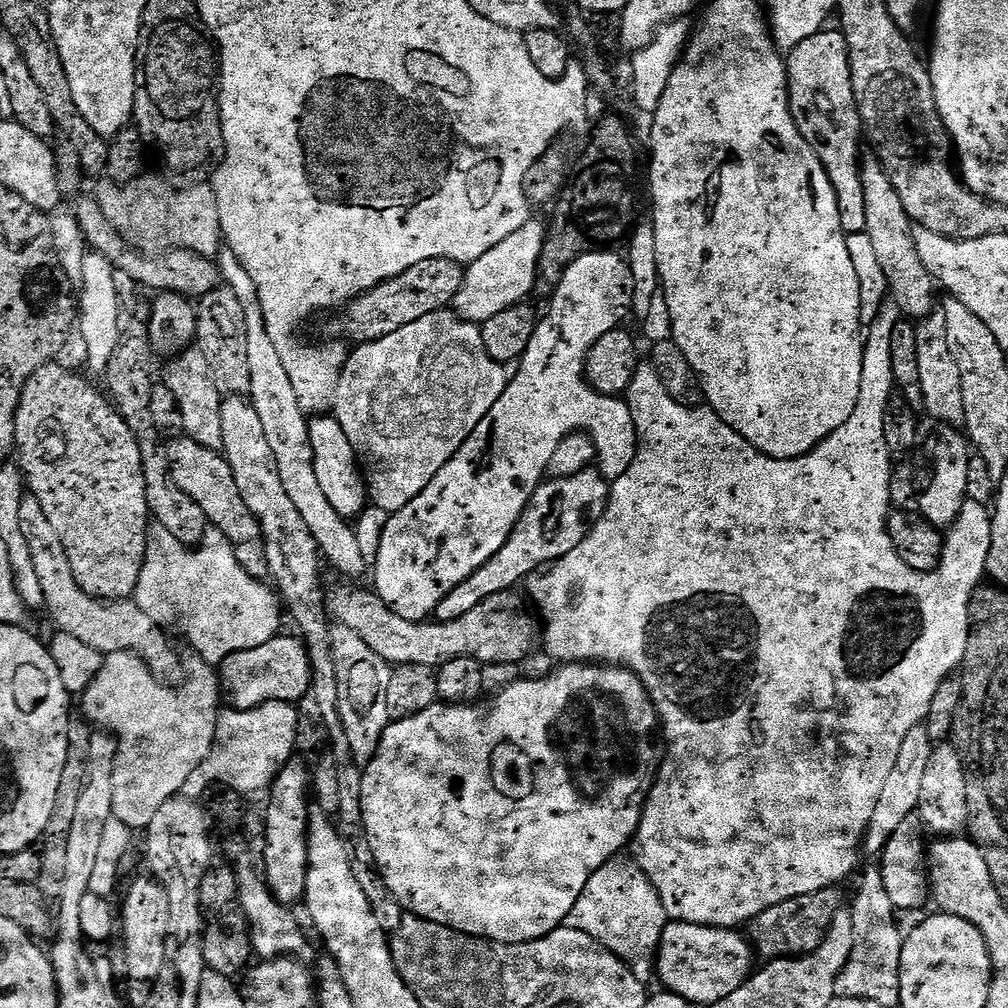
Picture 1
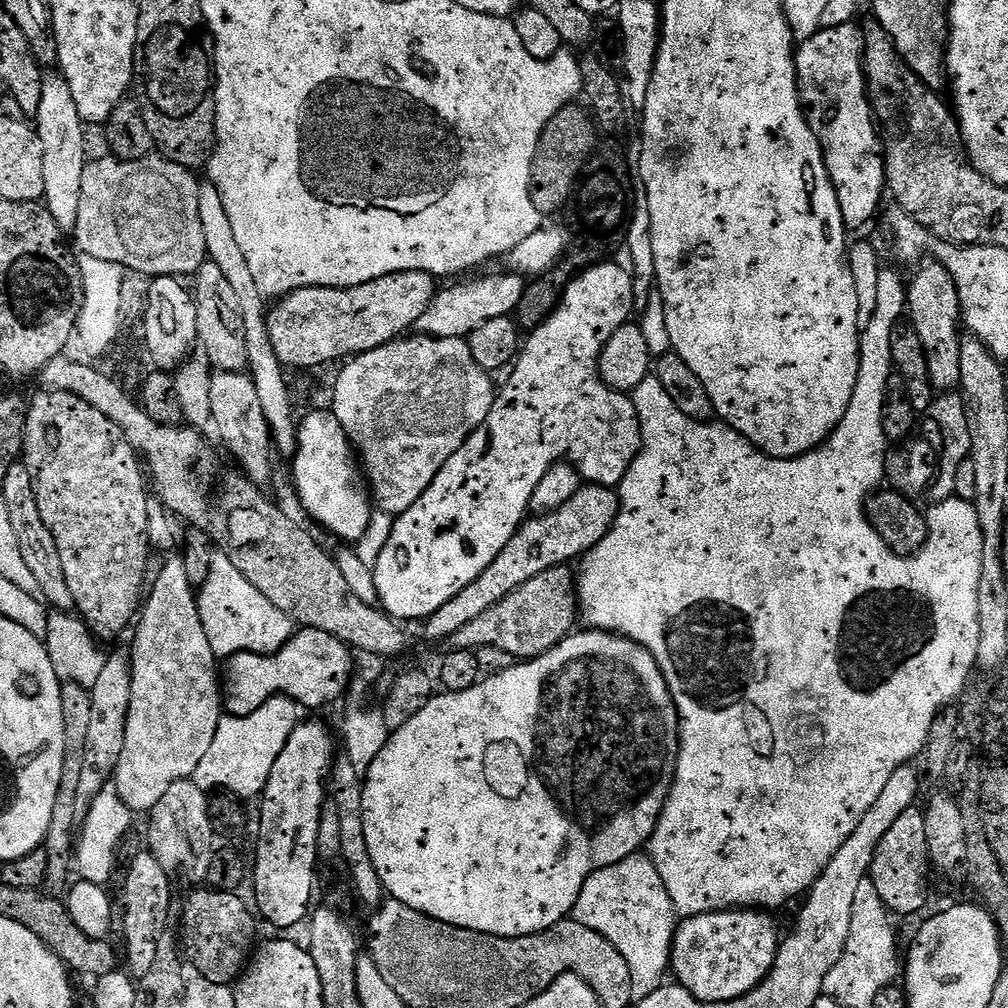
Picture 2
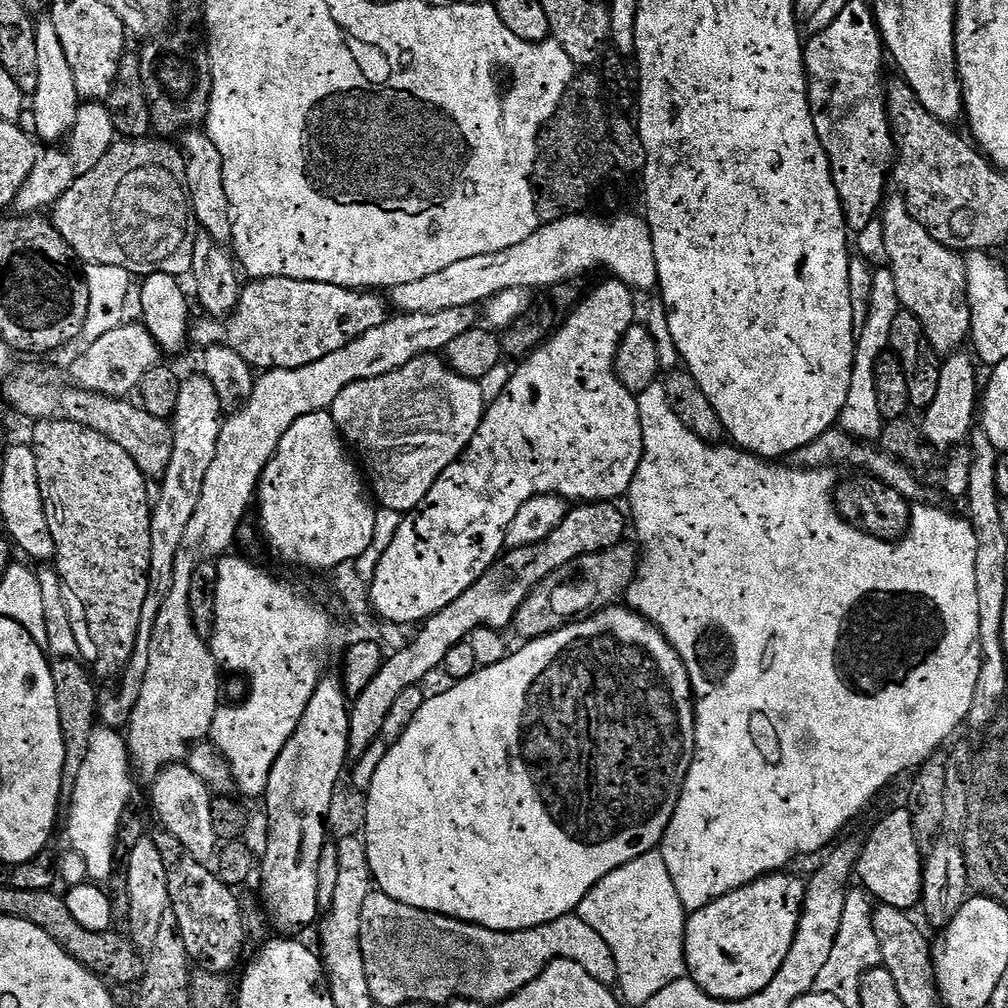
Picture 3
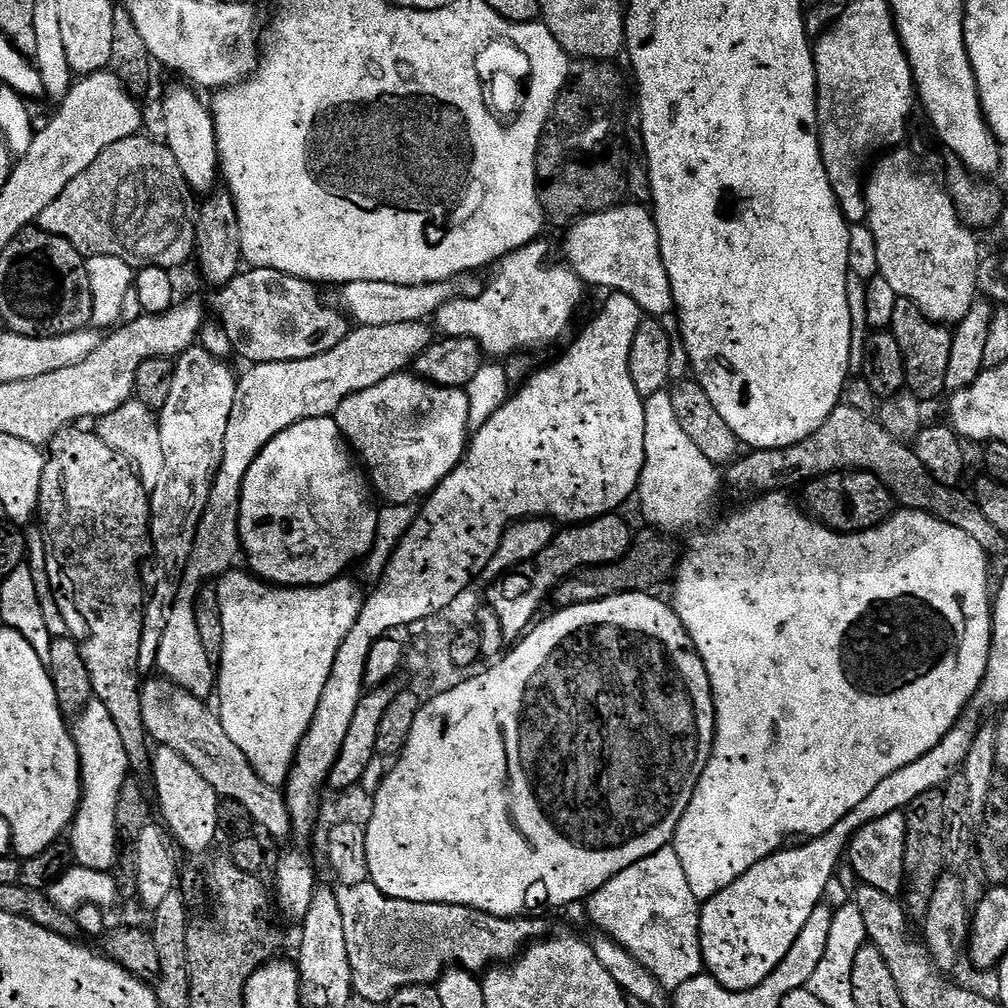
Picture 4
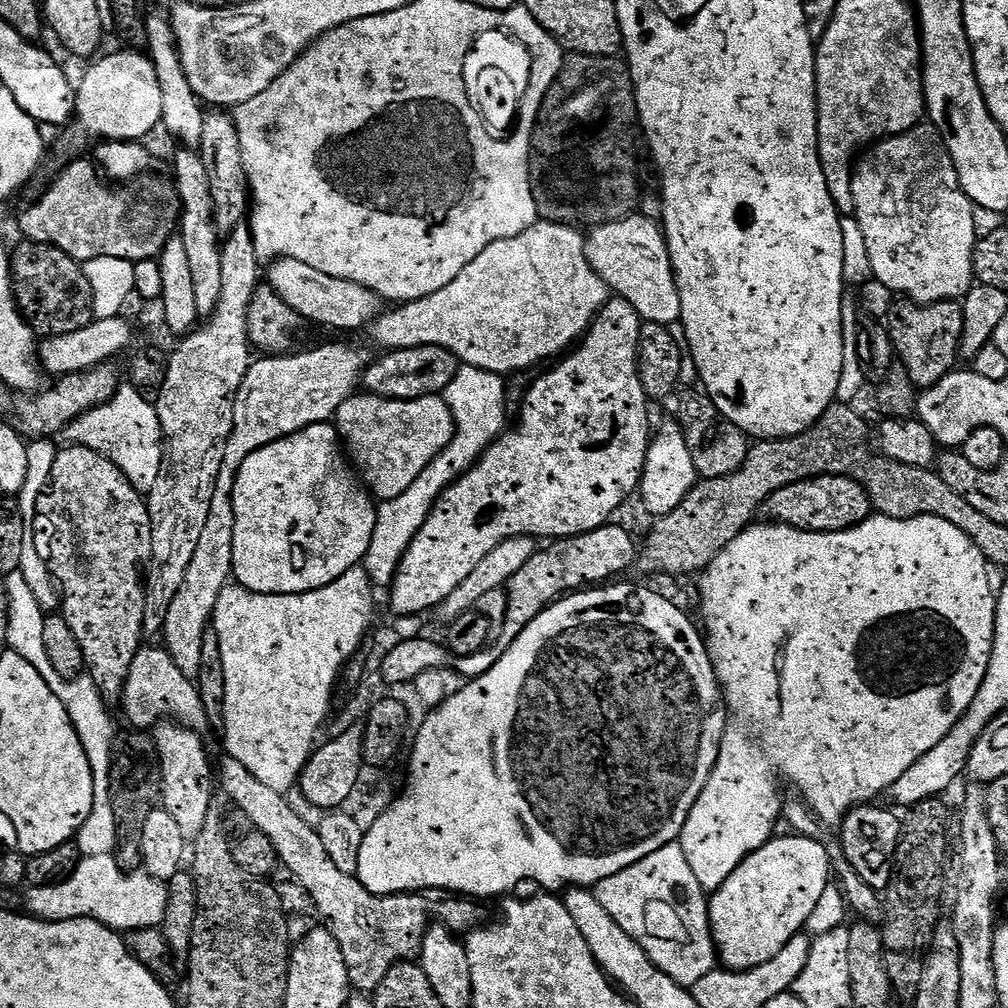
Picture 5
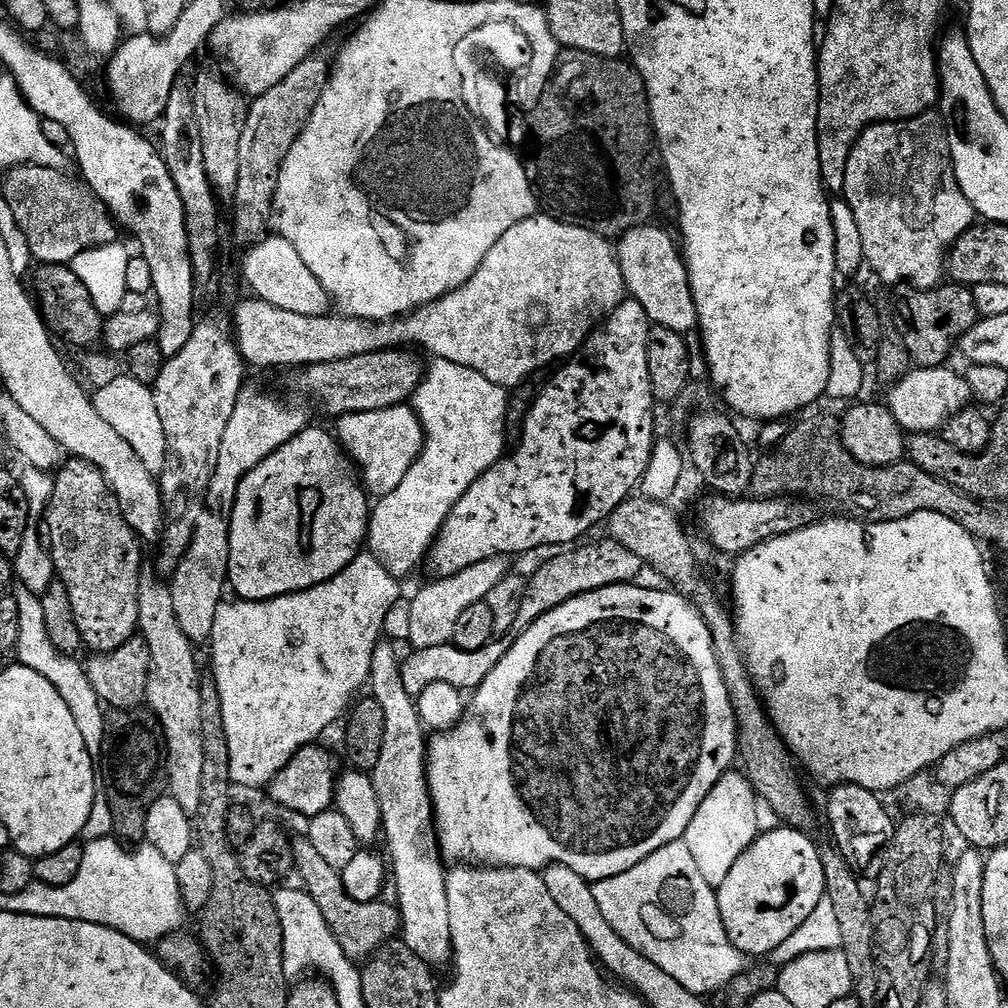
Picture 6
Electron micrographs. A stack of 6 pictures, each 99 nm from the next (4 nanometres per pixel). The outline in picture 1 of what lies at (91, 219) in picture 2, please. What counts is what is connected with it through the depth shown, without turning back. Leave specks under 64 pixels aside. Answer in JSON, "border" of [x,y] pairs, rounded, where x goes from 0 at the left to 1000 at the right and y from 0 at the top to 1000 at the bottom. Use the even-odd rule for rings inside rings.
{"border":[[[142,173],[125,184],[103,181],[93,191],[93,197],[105,220],[109,220],[123,241],[136,250],[162,252],[172,246],[180,246],[197,254],[217,255],[220,235],[216,196],[209,182],[188,183],[190,183],[188,187],[179,187],[174,190],[169,180],[162,179],[159,175]]]}

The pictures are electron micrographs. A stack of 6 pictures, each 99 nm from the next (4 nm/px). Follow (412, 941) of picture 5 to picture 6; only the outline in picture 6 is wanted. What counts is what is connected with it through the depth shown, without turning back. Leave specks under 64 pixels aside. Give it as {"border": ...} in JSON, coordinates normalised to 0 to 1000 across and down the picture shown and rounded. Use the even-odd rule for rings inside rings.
{"border":[[[291,832],[290,842],[294,856],[292,865],[295,870],[298,868],[297,876],[302,884],[308,887],[308,891],[312,891],[312,895],[315,895],[315,901],[319,903],[319,909],[323,911],[327,923],[335,931],[339,942],[349,953],[364,953],[380,937],[394,932],[399,921],[396,900],[390,899],[388,896],[386,896],[387,898],[381,897],[382,895],[368,897],[351,895],[351,891],[347,891],[341,886],[340,868],[333,865],[331,859],[322,855],[315,847],[315,843],[312,843],[312,839],[308,839],[306,832]]]}

